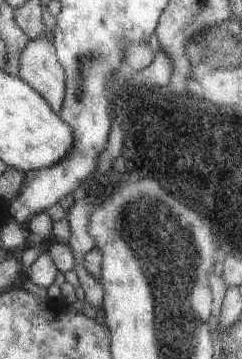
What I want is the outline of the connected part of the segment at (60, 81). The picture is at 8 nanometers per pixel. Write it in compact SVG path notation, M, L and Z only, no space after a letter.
M37 37L37 39L27 40L25 53L21 59L20 76L29 83L31 87L36 88L44 98L52 104L53 111L61 111L65 95L67 95L67 72L60 59L55 57L55 47L47 41L47 37Z

